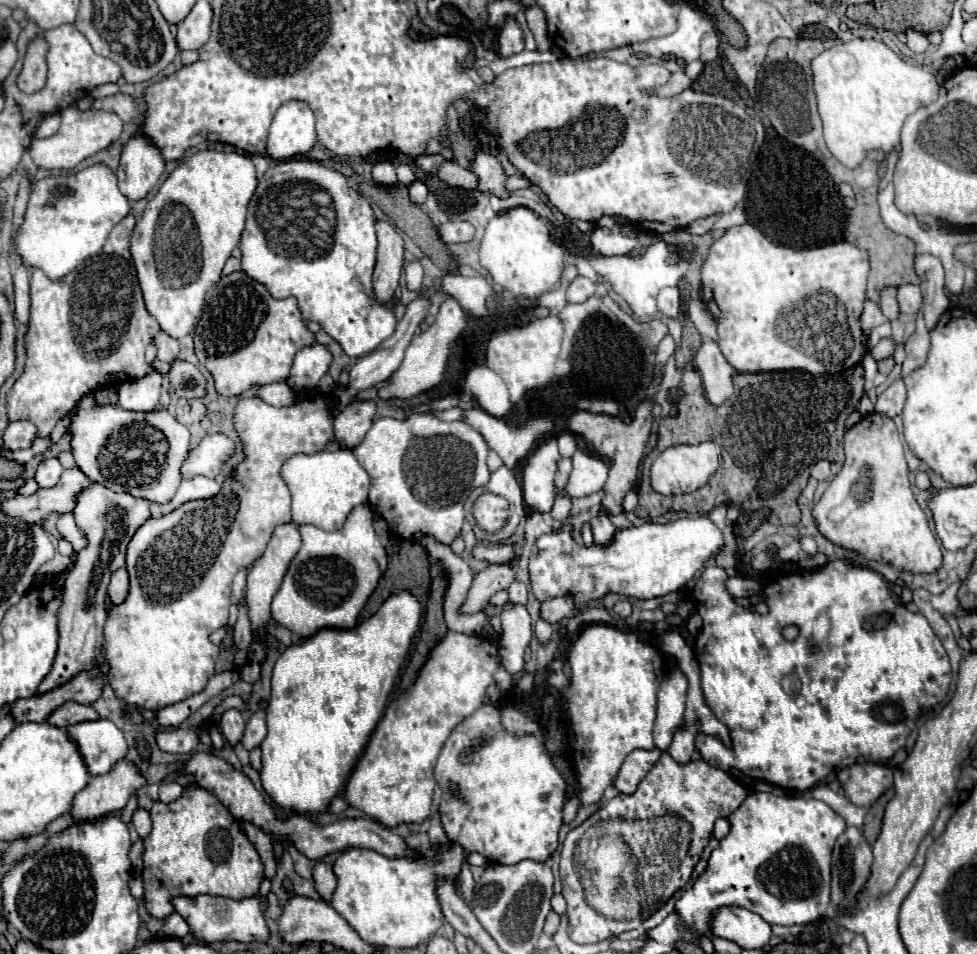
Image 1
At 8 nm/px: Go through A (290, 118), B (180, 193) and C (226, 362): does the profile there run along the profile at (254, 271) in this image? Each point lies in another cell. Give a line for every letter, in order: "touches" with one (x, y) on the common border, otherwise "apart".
A: touches (284, 159)
B: touches (246, 214)
C: touches (275, 297)

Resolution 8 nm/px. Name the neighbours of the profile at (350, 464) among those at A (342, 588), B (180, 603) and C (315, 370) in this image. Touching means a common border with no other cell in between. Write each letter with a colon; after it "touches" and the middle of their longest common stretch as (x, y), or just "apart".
A: touches (334, 529)
B: touches (285, 481)
C: apart

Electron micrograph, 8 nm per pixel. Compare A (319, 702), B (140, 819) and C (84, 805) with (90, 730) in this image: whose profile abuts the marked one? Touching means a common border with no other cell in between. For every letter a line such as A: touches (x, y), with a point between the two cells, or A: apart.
A: apart
B: apart
C: touches (109, 770)

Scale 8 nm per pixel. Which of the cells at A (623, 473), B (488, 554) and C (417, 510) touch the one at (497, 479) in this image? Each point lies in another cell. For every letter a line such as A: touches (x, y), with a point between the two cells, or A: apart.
A: apart
B: touches (491, 542)
C: touches (478, 488)

